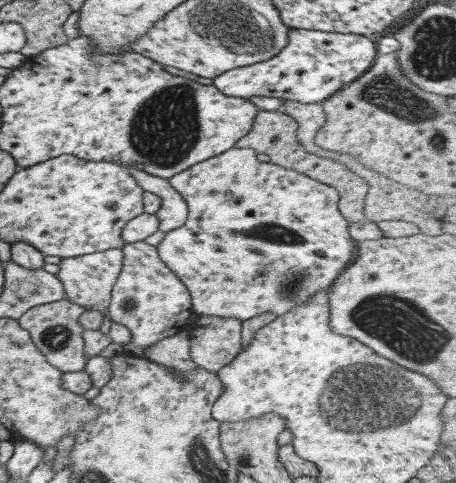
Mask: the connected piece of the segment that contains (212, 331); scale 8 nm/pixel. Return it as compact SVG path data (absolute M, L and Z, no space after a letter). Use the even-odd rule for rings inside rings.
M199 316L199 321L186 329L190 338L191 358L198 367L216 373L231 363L241 349L242 320L221 316Z

